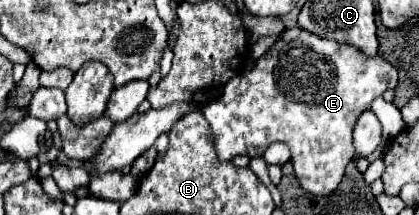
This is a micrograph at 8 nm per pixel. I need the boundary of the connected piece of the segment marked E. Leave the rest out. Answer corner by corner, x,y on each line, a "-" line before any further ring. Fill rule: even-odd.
293,27
279,35
249,73
229,79
221,97
203,105
201,113
209,123
209,141
221,161
231,161
237,155
249,155
251,159
261,157
271,143
279,141
291,149
291,163
299,185
313,195
325,195
337,189
347,163
355,157
351,133
357,117
363,111
369,111
371,103
387,89
395,89
395,85
397,69
381,55
365,57
365,53
357,51
353,45
321,39
301,27

